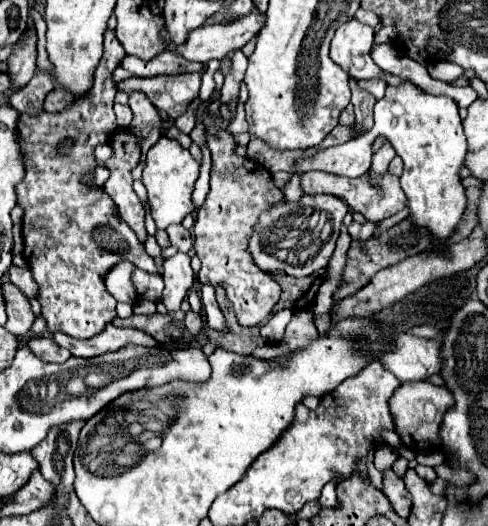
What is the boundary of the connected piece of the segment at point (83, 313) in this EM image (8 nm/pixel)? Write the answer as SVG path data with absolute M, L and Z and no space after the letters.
M113 30L105 32L103 42L103 58L99 60L93 76L91 90L81 96L73 106L69 106L63 112L49 114L41 112L41 116L29 116L21 114L17 132L21 138L21 146L25 150L25 166L27 174L17 184L17 204L23 208L23 258L29 262L33 280L39 284L39 304L41 312L47 320L49 332L63 332L73 338L91 338L99 334L113 318L115 318L115 298L105 288L105 276L109 268L113 268L117 262L128 260L136 267L152 274L158 274L155 260L145 252L145 244L137 240L135 232L117 216L117 206L105 192L101 192L101 186L89 186L83 182L83 176L93 172L97 168L95 160L95 146L105 144L113 130L117 128L115 114L113 114L113 102L115 102L115 82L111 80L111 72L119 66L121 58L125 56L125 50L121 48L119 40L115 38Z

